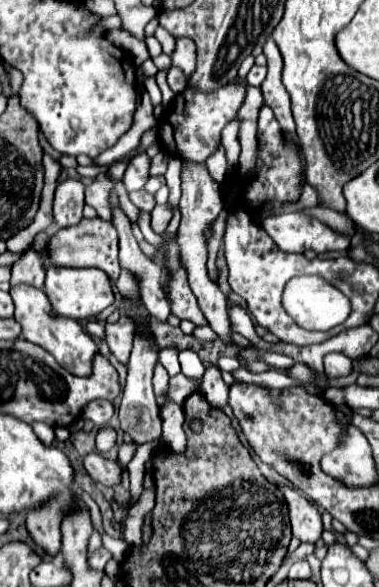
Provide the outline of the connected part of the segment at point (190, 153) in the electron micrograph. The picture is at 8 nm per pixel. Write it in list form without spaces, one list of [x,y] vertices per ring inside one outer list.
[[[242,81],[240,85],[228,83],[226,87],[218,89],[216,93],[210,93],[210,95],[186,89],[182,93],[182,103],[184,103],[182,115],[184,117],[166,117],[160,123],[160,129],[158,129],[160,143],[170,153],[176,153],[176,155],[180,155],[184,159],[190,159],[190,161],[204,163],[210,155],[214,155],[218,151],[220,133],[234,119],[234,113],[238,111],[238,105],[242,105],[244,89],[246,89],[246,81]]]

